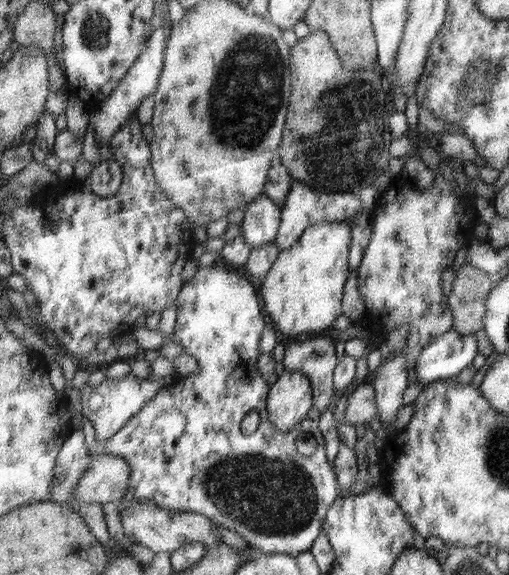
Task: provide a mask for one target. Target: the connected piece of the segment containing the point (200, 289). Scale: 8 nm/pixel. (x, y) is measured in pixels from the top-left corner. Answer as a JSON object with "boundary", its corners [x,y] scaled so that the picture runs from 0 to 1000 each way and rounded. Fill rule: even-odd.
{"boundary":[[[428,457],[413,466],[385,470],[381,478],[358,494],[358,504],[354,506],[352,518],[346,522],[350,537],[348,567],[340,586],[360,603],[361,616],[383,623],[389,643],[363,654],[363,657],[358,657],[346,668],[330,666],[324,677],[314,680],[314,685],[303,689],[273,720],[259,725],[253,736],[232,755],[220,758],[220,762],[191,765],[187,737],[181,737],[181,732],[171,727],[163,727],[163,753],[167,755],[167,767],[179,793],[189,793],[196,788],[216,788],[224,793],[242,793],[251,800],[251,809],[259,816],[257,840],[250,849],[248,863],[236,870],[236,878],[240,878],[240,873],[257,873],[257,870],[291,868],[295,873],[308,877],[312,883],[405,896],[426,913],[466,925],[489,948],[499,948],[509,963],[558,962],[585,967],[591,960],[607,958],[617,950],[619,939],[633,929],[644,889],[650,887],[650,880],[666,866],[672,850],[668,849],[656,810],[642,795],[642,774],[639,772],[635,751],[627,743],[631,717],[625,710],[615,710],[597,734],[585,737],[574,748],[564,748],[564,751],[540,744],[540,739],[532,736],[525,711],[525,692],[532,673],[527,673],[523,657],[503,642],[503,630],[507,630],[507,619],[511,619],[511,588],[515,588],[515,577],[523,574],[523,553],[519,553],[519,539],[515,539],[515,517],[507,515],[499,494],[487,483],[464,477],[464,471],[468,468]],[[495,713],[509,717],[511,736],[497,755],[483,757],[475,751],[475,723],[487,723]],[[601,755],[611,755],[623,767],[623,779],[609,793],[589,790],[585,776],[582,776],[585,762],[593,762]]]}

